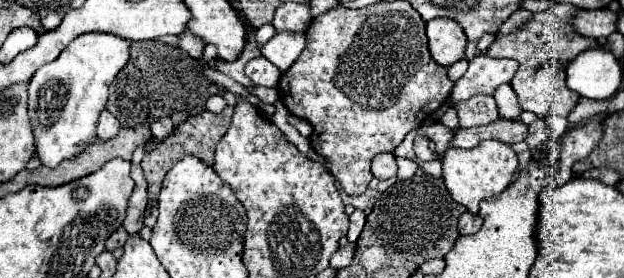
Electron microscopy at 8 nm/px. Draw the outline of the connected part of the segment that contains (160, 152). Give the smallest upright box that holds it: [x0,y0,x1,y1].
[142,107,232,201]

